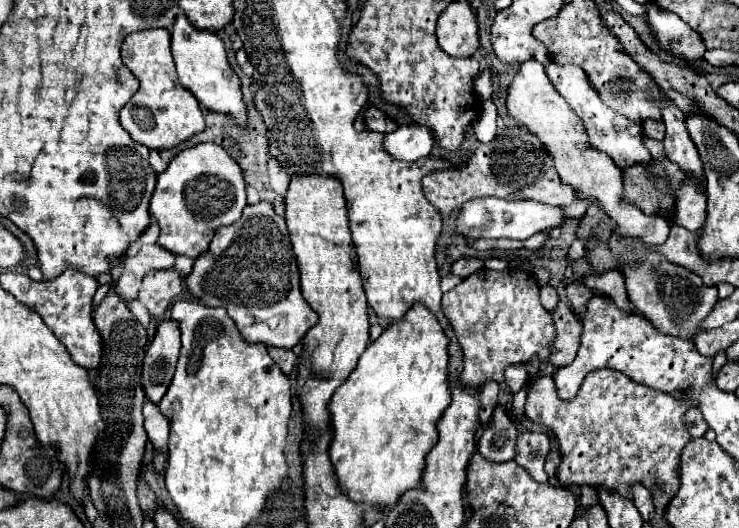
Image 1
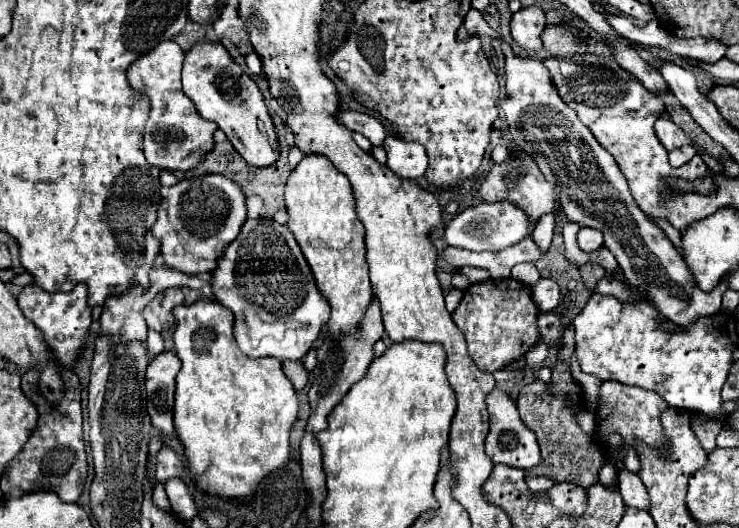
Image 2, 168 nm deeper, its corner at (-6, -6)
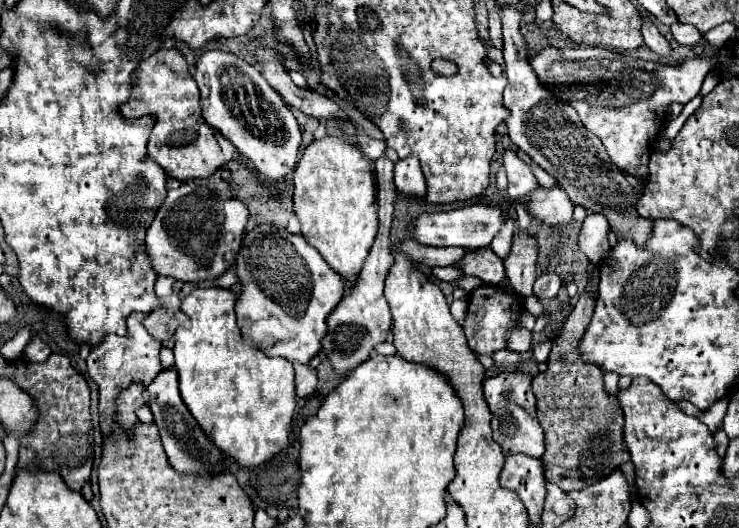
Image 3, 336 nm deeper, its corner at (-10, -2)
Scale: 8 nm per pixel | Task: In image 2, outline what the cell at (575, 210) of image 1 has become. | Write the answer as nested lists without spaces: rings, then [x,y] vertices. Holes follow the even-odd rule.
[[[544,214],[532,232],[532,240],[536,242],[540,252],[546,252],[550,248],[552,234],[554,234],[554,214]]]

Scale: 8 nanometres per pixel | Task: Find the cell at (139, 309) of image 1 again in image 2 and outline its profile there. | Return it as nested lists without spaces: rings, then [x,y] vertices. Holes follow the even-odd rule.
[[[148,330],[148,340],[146,340],[146,348],[148,348],[148,354],[150,356],[158,356],[164,352],[164,340],[158,332],[154,330]]]

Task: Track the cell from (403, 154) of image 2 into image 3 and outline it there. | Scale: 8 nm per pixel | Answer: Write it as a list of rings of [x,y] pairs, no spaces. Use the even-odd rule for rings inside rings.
[[[408,156],[396,162],[394,166],[394,184],[404,194],[424,196],[424,176],[420,170],[420,162],[416,156]]]

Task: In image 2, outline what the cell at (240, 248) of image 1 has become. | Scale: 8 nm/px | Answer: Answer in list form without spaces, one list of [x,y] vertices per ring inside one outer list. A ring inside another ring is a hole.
[[[268,218],[244,222],[238,238],[226,248],[212,272],[212,288],[218,302],[234,312],[234,338],[240,350],[252,360],[266,356],[302,360],[330,318],[330,306],[320,294],[292,232],[288,226]],[[258,250],[286,250],[286,262],[260,260],[262,252]]]

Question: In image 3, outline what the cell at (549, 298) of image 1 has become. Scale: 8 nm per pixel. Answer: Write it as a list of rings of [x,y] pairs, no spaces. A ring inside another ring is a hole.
[[[544,274],[540,276],[536,282],[534,282],[534,294],[540,298],[540,300],[546,300],[546,298],[556,298],[558,290],[562,288],[562,280],[558,274]]]

